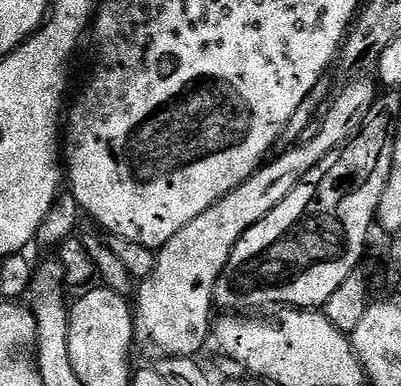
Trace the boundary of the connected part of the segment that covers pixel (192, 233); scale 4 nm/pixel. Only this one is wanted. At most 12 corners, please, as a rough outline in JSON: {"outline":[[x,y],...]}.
{"outline":[[352,81],[315,139],[274,156],[156,250],[135,333],[165,357],[211,337],[215,283],[243,235],[361,131]]}

